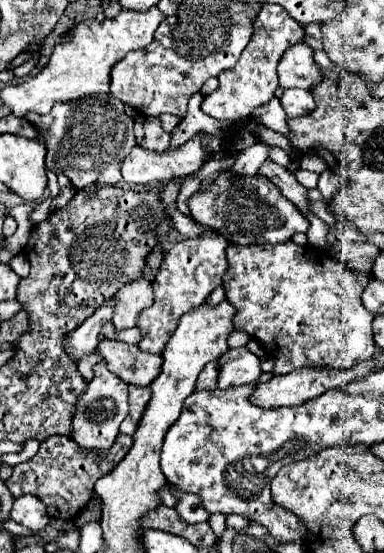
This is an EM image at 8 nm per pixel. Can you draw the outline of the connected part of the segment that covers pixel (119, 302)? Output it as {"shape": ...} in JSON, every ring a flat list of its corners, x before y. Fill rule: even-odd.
{"shape":[[139,276,137,280,131,280,123,284,117,294,113,294,113,324,117,330,135,326,135,320,139,312,153,304,153,284]]}

